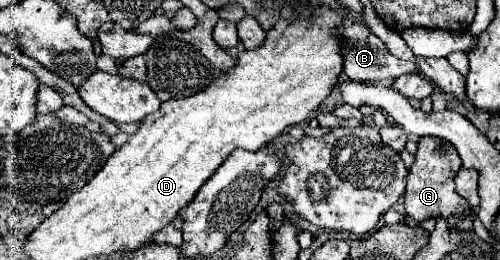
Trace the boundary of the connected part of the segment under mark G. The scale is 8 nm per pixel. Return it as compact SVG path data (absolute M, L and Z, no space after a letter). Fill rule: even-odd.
M425 136L419 140L419 150L415 154L415 162L409 168L407 190L405 190L405 212L415 222L423 222L429 218L445 218L449 230L473 230L473 208L469 202L457 194L455 176L461 170L461 158L453 144Z

